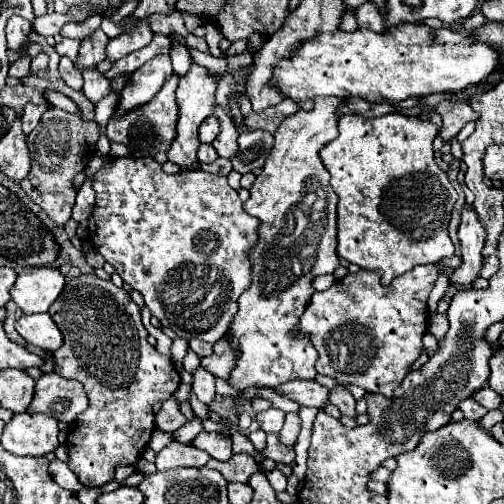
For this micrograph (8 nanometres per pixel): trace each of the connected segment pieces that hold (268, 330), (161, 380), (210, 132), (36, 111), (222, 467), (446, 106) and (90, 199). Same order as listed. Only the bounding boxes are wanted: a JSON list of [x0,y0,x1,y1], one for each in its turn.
[[226,97,344,389],[50,273,180,487],[198,115,220,143],[22,103,50,133],[206,453,258,483],[436,101,478,141],[72,179,94,223]]

